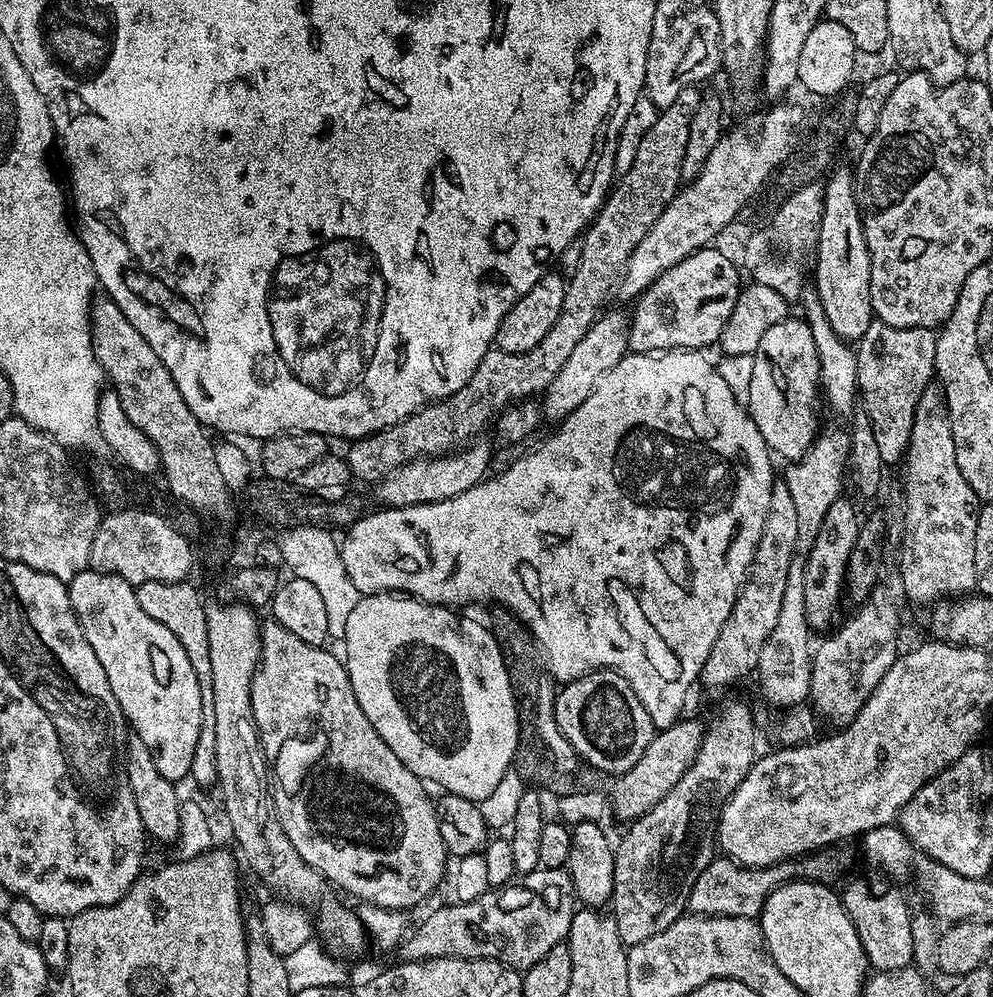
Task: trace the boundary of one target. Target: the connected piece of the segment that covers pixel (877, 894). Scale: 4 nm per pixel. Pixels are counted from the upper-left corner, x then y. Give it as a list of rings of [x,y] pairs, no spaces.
[[[872,870],[869,876],[856,876],[842,891],[844,909],[858,930],[862,950],[869,965],[877,972],[893,972],[909,967],[915,961],[914,930],[912,929],[913,913],[908,912],[904,896],[891,884],[883,871]]]

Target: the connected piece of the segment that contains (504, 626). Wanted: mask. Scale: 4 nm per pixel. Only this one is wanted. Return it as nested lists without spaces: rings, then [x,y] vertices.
[[[493,607],[490,631],[500,643],[500,652],[504,655],[504,665],[510,674],[510,686],[516,699],[520,744],[516,747],[514,768],[529,785],[553,792],[553,797],[582,794],[597,787],[602,780],[601,773],[589,766],[576,753],[574,746],[562,734],[556,721],[557,681],[552,679],[548,665],[538,647],[532,631],[506,608]]]

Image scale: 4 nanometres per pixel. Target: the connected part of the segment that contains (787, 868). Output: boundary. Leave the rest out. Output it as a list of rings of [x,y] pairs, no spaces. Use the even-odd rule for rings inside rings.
[[[714,858],[710,866],[706,866],[702,874],[698,874],[694,890],[690,890],[687,911],[697,916],[759,917],[768,895],[797,875],[794,865],[795,863],[785,862],[770,868],[741,868],[730,859]]]

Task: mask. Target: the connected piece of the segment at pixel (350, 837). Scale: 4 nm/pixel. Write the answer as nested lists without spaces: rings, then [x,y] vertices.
[[[269,619],[260,629],[260,666],[252,679],[250,698],[252,699],[252,717],[256,719],[256,726],[260,729],[261,737],[270,739],[276,743],[276,753],[270,756],[270,787],[272,789],[272,805],[276,808],[276,817],[294,850],[305,860],[309,866],[320,873],[329,885],[337,884],[344,892],[357,896],[357,901],[365,904],[373,904],[376,907],[386,909],[409,910],[415,904],[420,904],[440,884],[444,876],[444,867],[450,863],[448,851],[444,849],[442,834],[438,834],[438,818],[436,817],[436,805],[433,797],[428,797],[425,781],[405,766],[402,758],[382,742],[378,730],[362,714],[362,706],[358,706],[358,698],[354,698],[352,683],[348,677],[345,661],[339,655],[331,656],[327,647],[315,648],[302,638],[290,634],[286,626],[282,626],[277,620]]]

